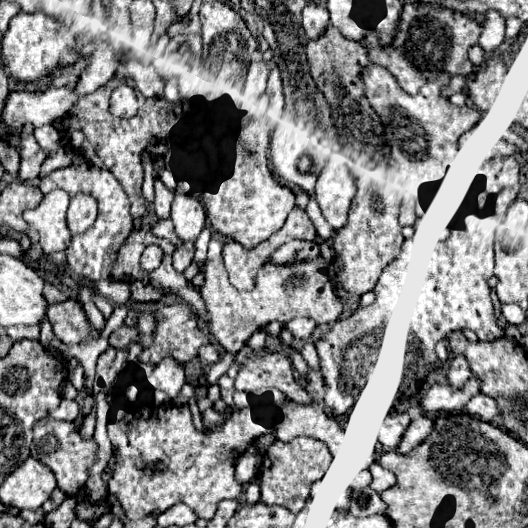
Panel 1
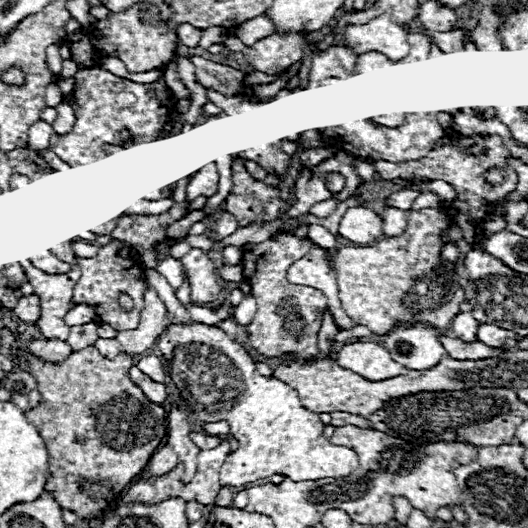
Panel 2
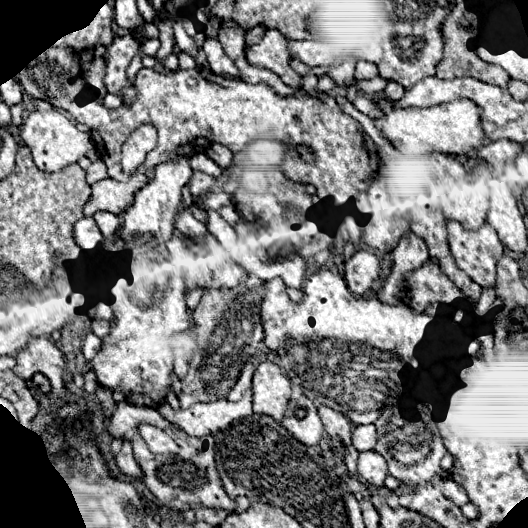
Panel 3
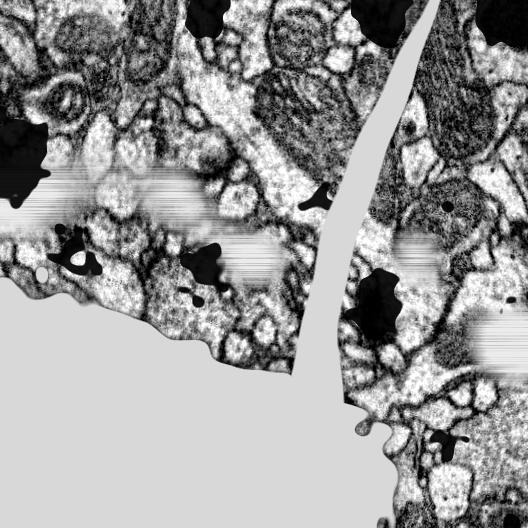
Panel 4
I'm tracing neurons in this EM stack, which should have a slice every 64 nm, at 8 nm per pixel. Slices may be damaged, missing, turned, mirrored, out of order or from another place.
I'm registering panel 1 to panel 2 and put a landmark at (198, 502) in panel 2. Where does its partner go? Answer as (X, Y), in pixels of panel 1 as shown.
(525, 360)

